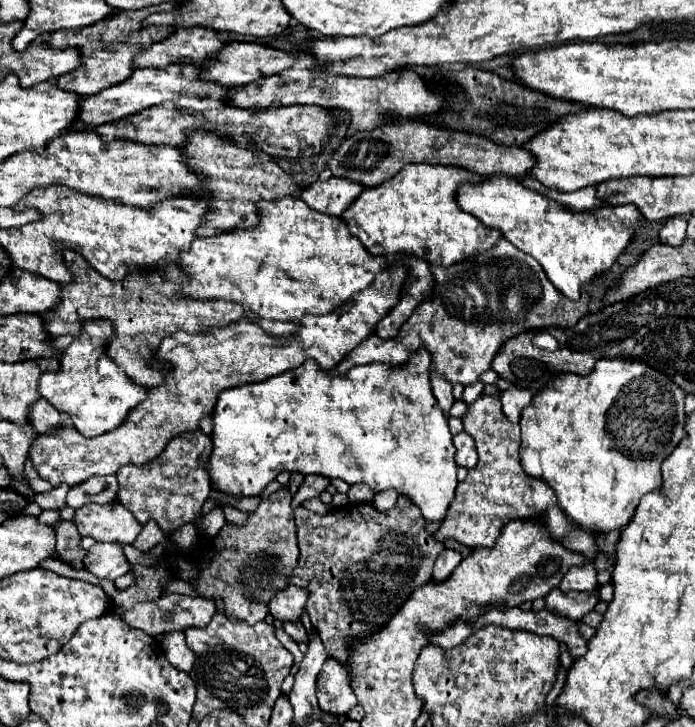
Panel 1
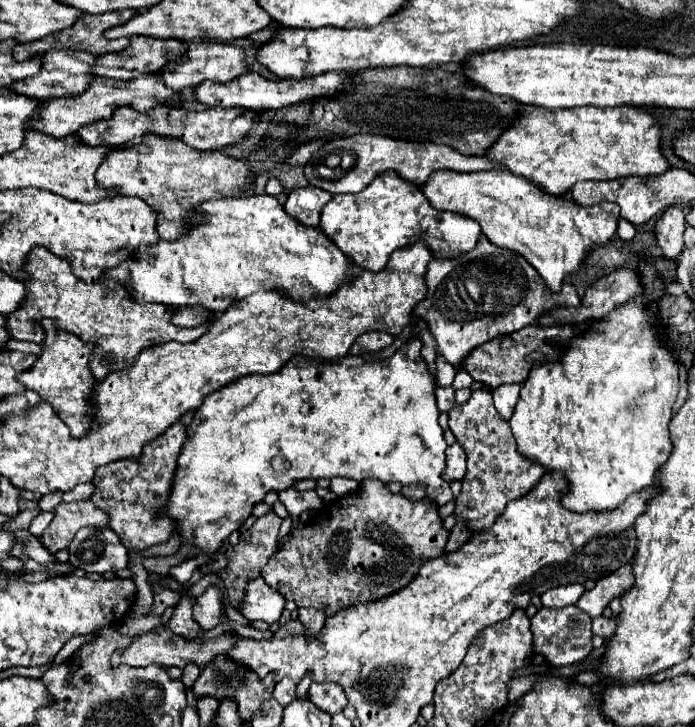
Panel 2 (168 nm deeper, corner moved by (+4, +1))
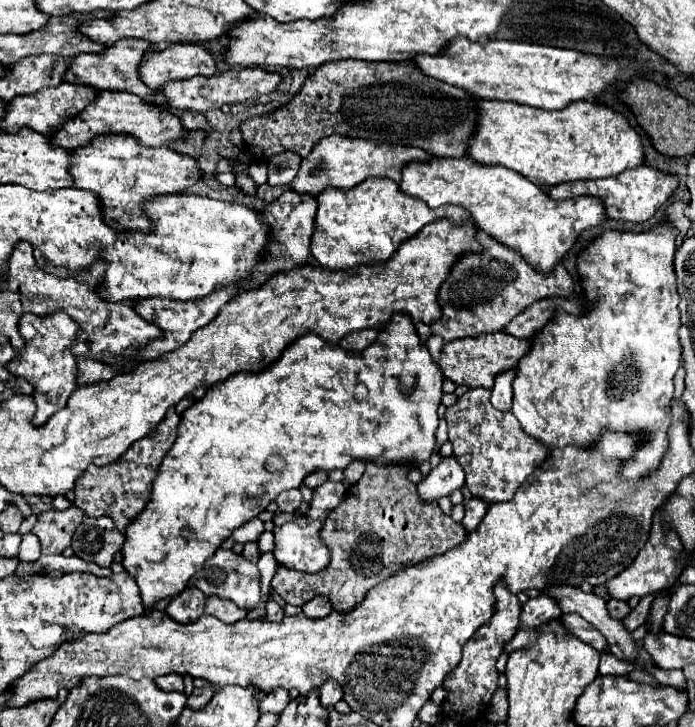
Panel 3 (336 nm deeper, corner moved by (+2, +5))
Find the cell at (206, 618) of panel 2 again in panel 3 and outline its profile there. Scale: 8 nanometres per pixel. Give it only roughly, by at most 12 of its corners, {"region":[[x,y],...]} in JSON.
{"region":[[210,596],[206,614],[224,624],[246,618],[248,610],[230,600]]}

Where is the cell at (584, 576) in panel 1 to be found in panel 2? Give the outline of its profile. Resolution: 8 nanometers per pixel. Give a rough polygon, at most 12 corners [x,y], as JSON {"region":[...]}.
{"region":[[584,584],[556,586],[542,594],[546,608],[576,604]]}

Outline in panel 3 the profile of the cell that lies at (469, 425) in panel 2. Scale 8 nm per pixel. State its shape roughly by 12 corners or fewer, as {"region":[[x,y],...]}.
{"region":[[490,390],[446,410],[468,490],[510,500],[550,452]]}

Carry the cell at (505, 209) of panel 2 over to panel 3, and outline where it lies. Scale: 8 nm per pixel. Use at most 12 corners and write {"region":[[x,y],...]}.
{"region":[[468,156],[408,162],[400,190],[466,208],[540,272],[582,228],[592,196],[550,200],[504,166]]}

